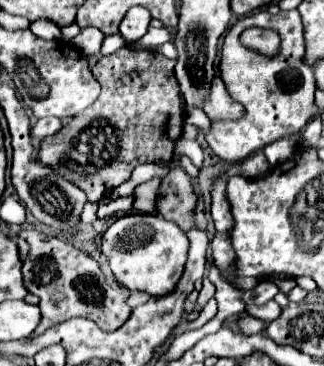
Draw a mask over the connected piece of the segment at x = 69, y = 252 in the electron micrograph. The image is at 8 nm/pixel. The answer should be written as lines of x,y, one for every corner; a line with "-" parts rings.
20,230
18,238
28,242
28,256
22,266
24,286
40,298
38,308
42,312
42,320
36,328
38,334
76,316
92,318
104,332
114,332
118,326
122,326
124,320
128,320
128,290
124,286
112,286
92,256
84,254
54,234
38,230

